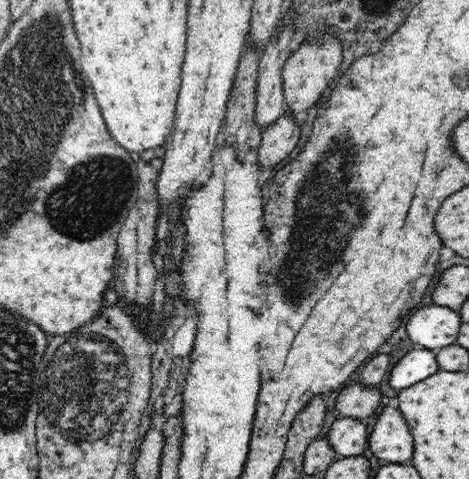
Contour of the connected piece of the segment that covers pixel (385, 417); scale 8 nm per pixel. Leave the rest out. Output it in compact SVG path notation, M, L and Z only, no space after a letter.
M387 406L379 415L369 437L373 454L388 463L407 463L413 459L413 435L401 411Z

